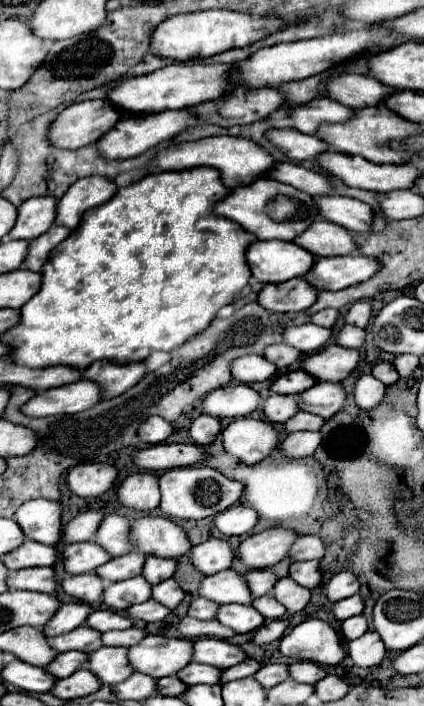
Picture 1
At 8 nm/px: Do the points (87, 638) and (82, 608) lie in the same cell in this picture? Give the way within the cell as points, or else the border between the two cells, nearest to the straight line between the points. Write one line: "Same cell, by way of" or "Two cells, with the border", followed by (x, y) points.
Two cells, with the border (49, 638), (57, 637), (58, 635), (63, 635), (64, 633), (69, 633), (70, 631), (73, 631), (74, 629), (80, 627), (80, 625), (86, 624)

